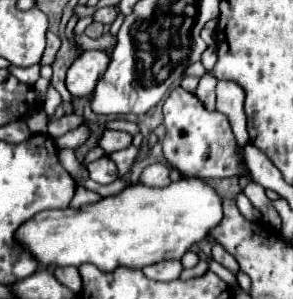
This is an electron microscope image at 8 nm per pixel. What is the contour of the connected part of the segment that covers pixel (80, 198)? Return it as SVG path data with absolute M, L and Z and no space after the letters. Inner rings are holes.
M78 187L78 189L76 189L76 195L74 195L72 203L70 203L70 207L72 207L72 209L78 209L78 207L82 207L82 205L98 203L100 199L102 199L102 197L100 197L98 193L94 193L94 191L86 189L86 187Z

